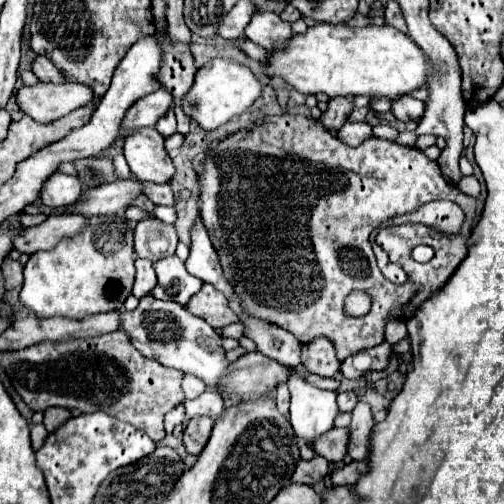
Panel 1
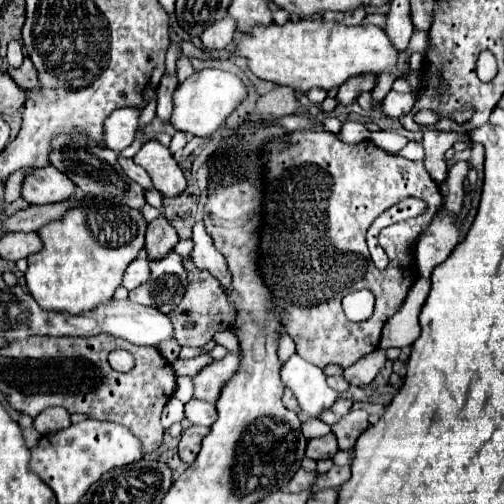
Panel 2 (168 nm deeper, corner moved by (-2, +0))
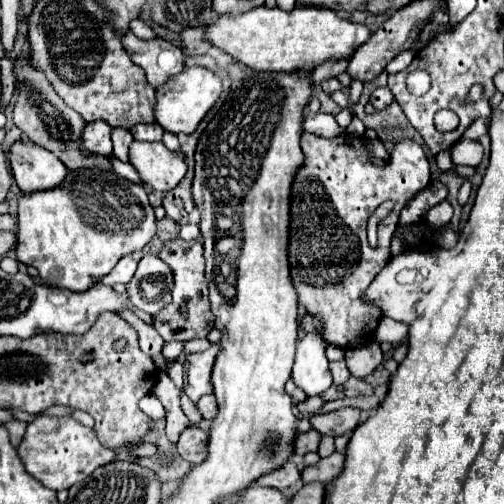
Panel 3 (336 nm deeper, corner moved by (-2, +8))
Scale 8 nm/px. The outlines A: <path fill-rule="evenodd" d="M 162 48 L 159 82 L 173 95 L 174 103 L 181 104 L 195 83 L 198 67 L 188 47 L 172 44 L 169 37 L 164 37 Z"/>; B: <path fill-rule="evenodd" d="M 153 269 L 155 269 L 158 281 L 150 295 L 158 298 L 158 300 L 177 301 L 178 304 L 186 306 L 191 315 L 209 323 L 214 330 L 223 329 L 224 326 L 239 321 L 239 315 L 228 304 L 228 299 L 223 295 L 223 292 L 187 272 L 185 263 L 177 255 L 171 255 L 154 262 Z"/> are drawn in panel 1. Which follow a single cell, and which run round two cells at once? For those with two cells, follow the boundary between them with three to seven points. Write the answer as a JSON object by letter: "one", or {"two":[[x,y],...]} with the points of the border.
{"A":"one","B":{"two":[[203,282],[202,286],[186,302],[186,305]]}}

